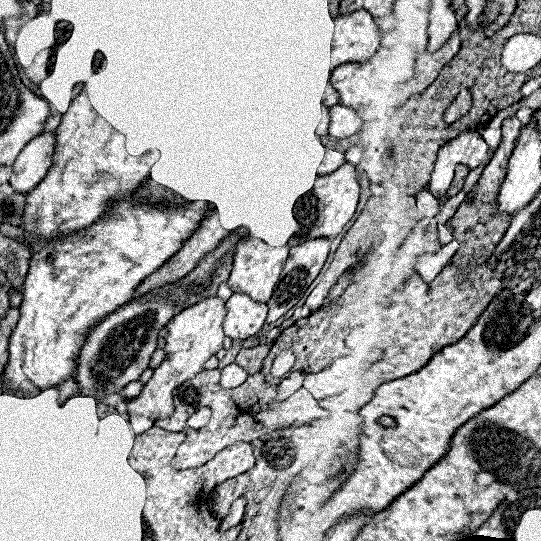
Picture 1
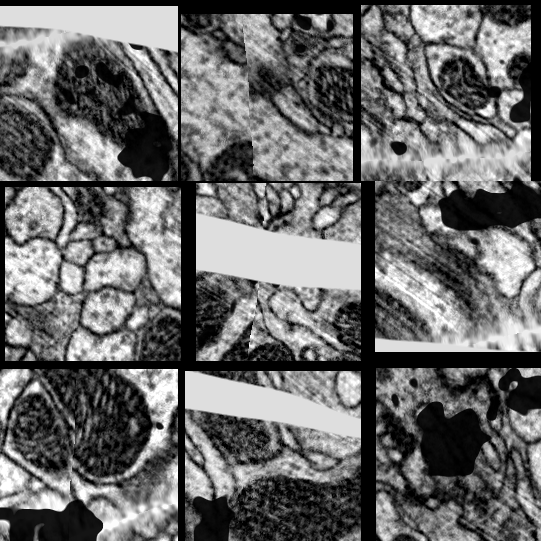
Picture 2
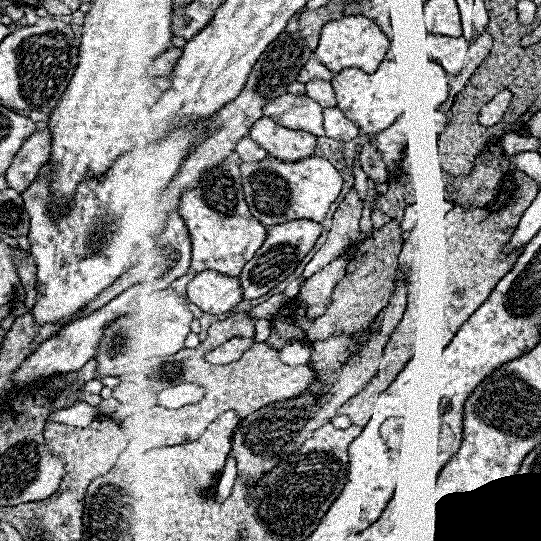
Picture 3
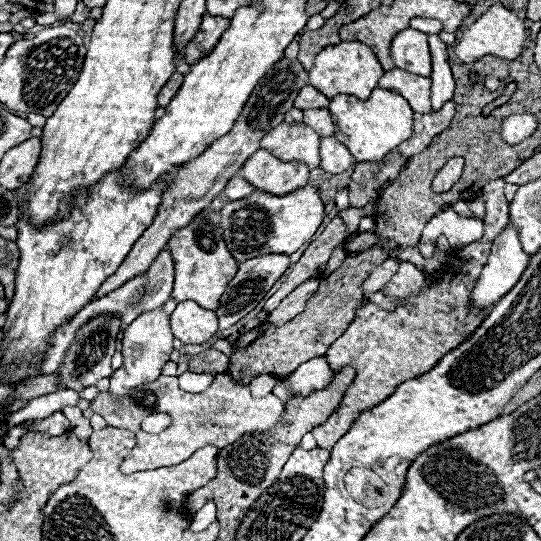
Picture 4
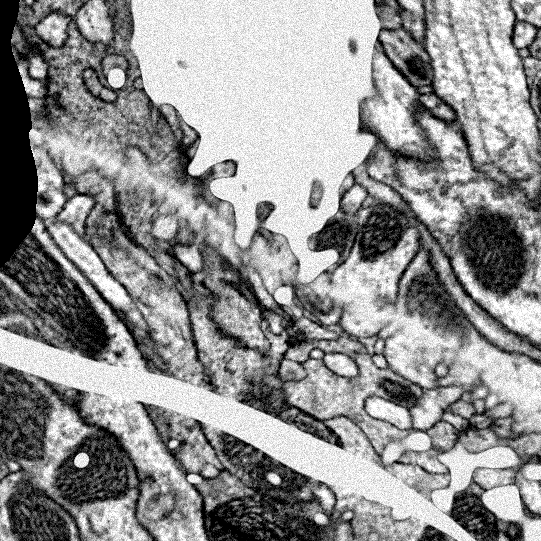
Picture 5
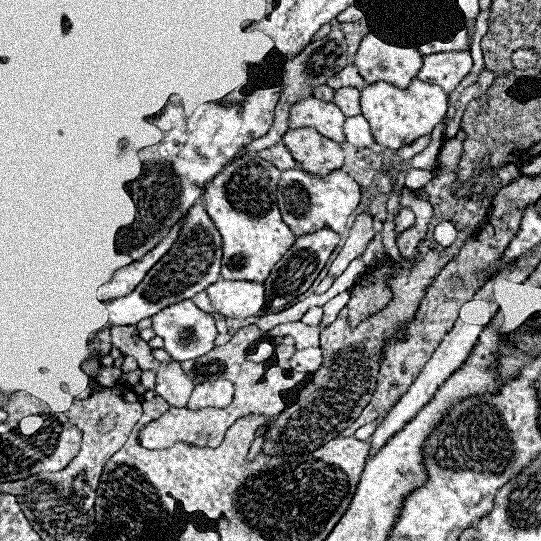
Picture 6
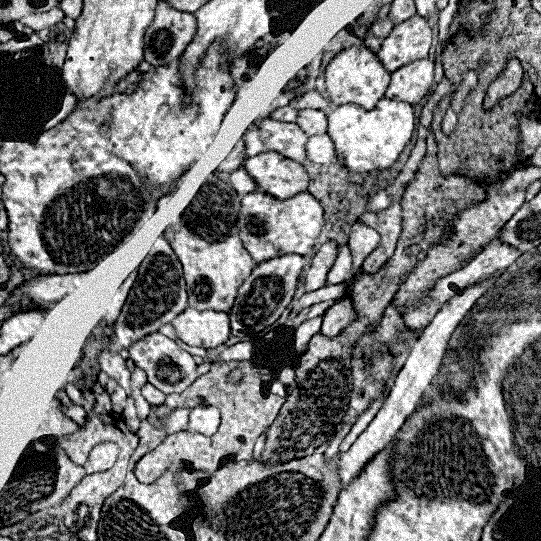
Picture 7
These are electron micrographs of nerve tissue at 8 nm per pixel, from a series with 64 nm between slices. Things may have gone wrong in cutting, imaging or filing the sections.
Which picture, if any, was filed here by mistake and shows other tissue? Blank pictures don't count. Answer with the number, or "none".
none

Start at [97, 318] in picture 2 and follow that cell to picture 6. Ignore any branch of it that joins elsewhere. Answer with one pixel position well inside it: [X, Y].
[319, 156]

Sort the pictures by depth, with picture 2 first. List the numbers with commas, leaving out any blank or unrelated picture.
2, 7, 6, 5, 3, 4, 1

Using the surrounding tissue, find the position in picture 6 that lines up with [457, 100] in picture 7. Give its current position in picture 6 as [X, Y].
[491, 90]

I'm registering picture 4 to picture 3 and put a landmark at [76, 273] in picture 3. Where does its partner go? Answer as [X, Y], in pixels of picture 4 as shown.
[59, 274]

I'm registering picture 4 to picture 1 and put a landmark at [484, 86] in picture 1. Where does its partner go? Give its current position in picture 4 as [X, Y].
[475, 158]

